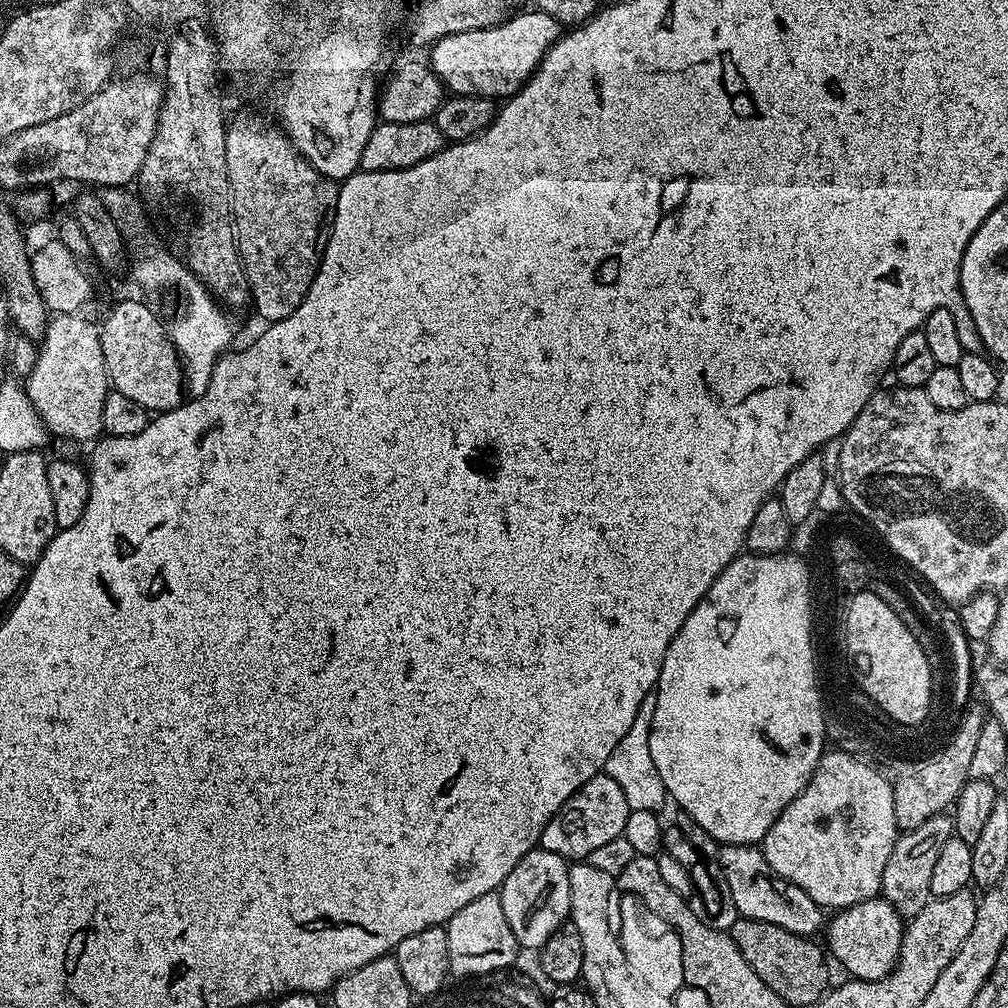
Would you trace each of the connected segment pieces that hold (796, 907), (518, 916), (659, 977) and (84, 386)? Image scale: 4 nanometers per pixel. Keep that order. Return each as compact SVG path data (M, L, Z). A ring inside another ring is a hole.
M721 844L718 863L724 875L723 887L733 899L740 916L770 922L774 926L782 926L782 930L790 930L790 934L809 938L815 937L815 932L825 927L825 909L816 904L806 890L777 876L770 862L766 862L763 847L755 844Z
M535 847L506 874L501 882L498 895L506 922L514 930L514 938L521 949L538 950L548 941L570 916L570 874L569 861L542 847Z
M625 892L619 898L616 932L623 953L626 954L624 968L628 968L628 976L632 976L633 982L662 986L665 993L676 994L679 988L685 987L682 944L677 932L636 894Z
M62 312L53 315L51 319L49 319L43 339L40 340L38 344L36 365L32 373L26 378L26 391L34 410L40 415L40 421L48 428L49 433L51 433L53 437L65 436L68 440L92 440L96 435L101 435L101 433L104 432L104 427L102 426L102 405L108 397L110 385L108 382L108 375L106 374L106 362L102 358L100 329L95 319L93 321L87 320L84 314L80 312Z

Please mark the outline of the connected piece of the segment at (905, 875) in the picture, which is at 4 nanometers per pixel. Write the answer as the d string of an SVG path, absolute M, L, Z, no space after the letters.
M941 814L922 822L922 826L907 829L897 839L890 859L886 862L886 870L882 870L880 890L883 899L889 900L899 910L901 917L917 916L928 905L928 901L933 899L930 877L937 862L938 853L942 851L944 843L953 839L953 836L951 815Z

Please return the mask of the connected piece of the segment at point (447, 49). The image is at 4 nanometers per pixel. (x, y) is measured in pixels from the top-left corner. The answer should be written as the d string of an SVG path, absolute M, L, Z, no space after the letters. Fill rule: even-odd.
M539 10L531 11L517 11L493 28L466 30L466 34L450 34L446 38L437 40L430 48L432 73L443 82L449 93L458 96L487 96L489 98L500 96L499 98L507 98L514 95L532 77L532 73L543 62L546 53L551 50L552 45L562 35L561 24L554 18L550 18L550 14Z

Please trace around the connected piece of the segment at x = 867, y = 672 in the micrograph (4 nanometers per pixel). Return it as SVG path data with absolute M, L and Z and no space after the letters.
M867 590L852 592L852 616L848 616L848 636L852 636L852 652L856 652L856 664L860 664L860 673L864 676L864 688L892 712L892 716L900 716L900 720L914 722L917 726L923 725L928 711L934 707L931 692L931 668L926 662L922 646L910 631L906 630L905 623L890 606L886 606L881 598Z

